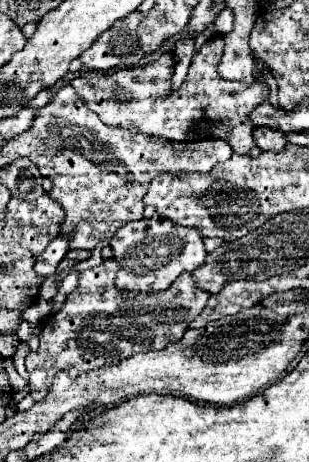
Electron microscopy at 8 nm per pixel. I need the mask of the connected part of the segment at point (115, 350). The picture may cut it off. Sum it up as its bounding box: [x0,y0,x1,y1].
[25,258,211,400]

